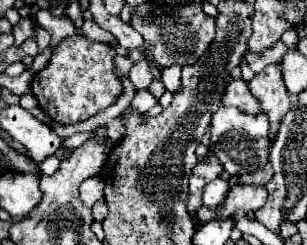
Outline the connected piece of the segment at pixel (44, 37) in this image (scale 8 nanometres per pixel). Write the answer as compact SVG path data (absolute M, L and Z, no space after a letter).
M31 16L30 19L34 21L36 25L36 40L37 40L37 47L38 53L43 52L43 50L49 46L51 36L50 34L37 22L35 16Z

